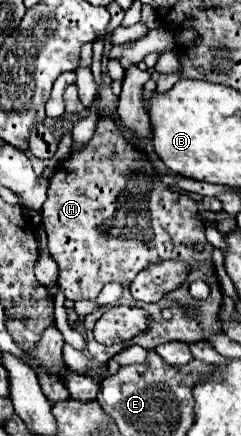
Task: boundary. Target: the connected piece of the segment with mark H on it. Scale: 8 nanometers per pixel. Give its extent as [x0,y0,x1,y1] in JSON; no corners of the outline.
[42,119,222,365]

